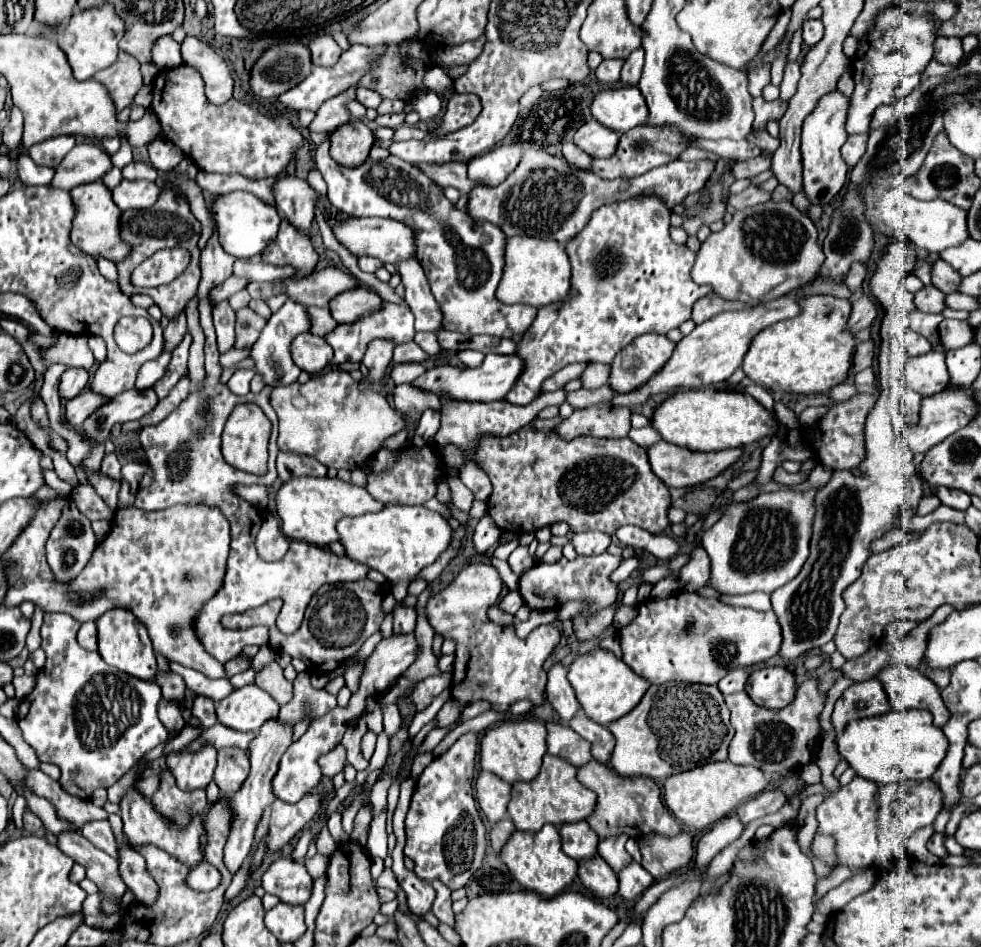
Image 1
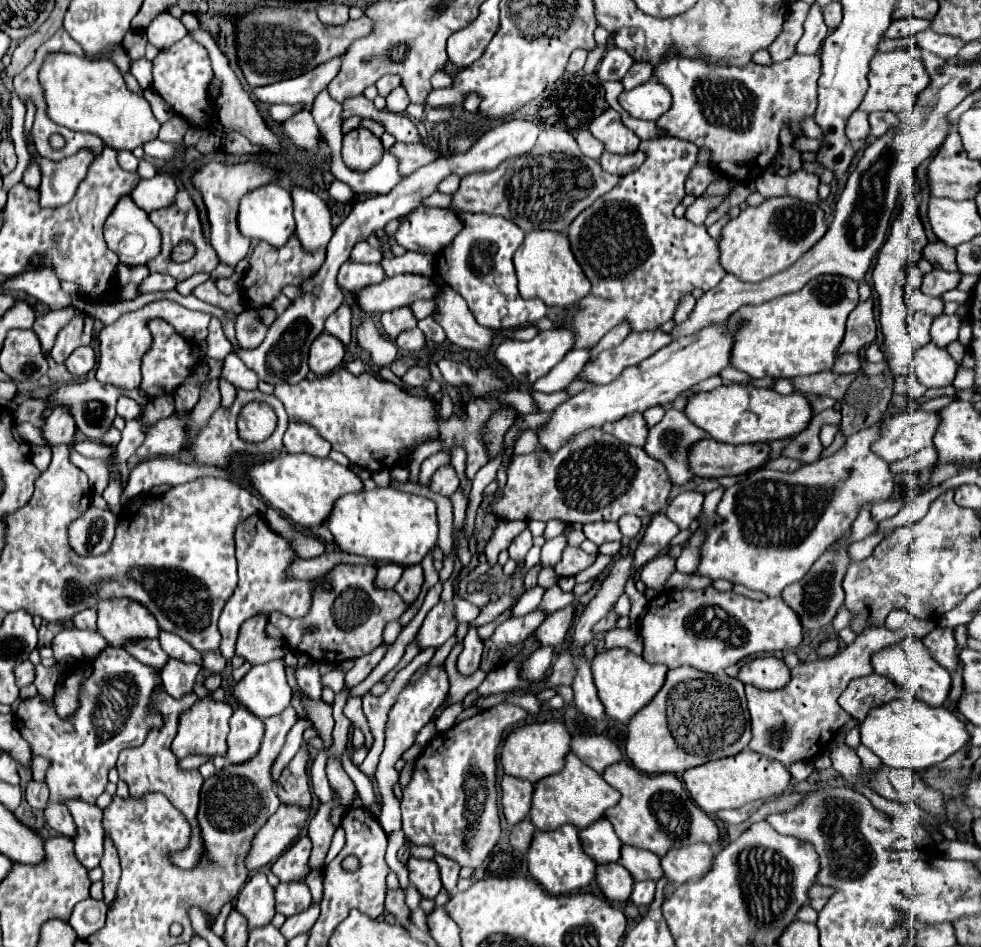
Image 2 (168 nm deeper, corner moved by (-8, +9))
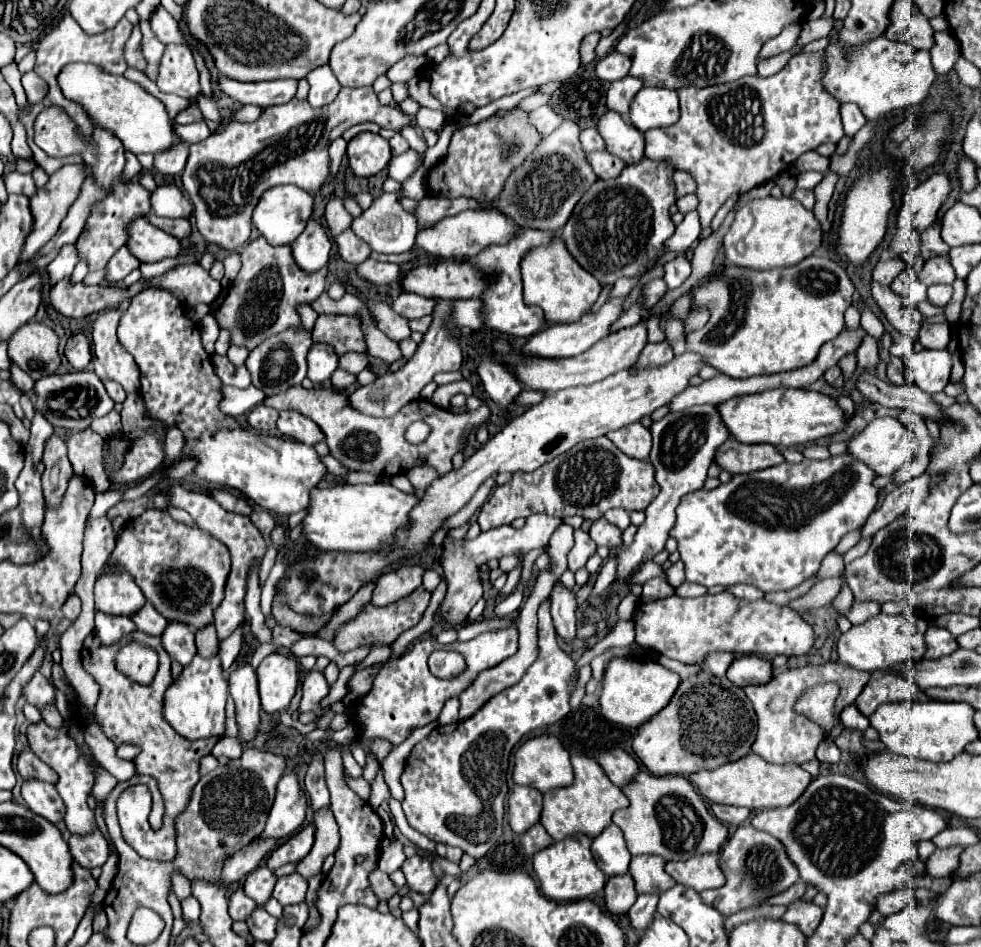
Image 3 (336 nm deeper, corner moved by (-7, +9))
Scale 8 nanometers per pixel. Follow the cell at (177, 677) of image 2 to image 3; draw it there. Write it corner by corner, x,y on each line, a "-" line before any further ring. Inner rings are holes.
169,624
169,628
165,630
165,636
161,636
161,640
163,640
163,648
171,656
171,660
179,662
181,666
187,666
193,660
193,656
197,654
193,636
195,634
187,624

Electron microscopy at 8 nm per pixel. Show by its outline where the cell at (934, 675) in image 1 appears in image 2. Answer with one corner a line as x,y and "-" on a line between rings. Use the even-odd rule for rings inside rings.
934,628
930,634
922,638
924,646
930,650
934,660
942,664
948,672
954,672
958,666
958,652
952,628

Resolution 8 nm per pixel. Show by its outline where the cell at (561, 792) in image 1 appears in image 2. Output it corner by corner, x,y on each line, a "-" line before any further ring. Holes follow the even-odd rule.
574,752
566,756
566,766
562,772
548,776
534,784
534,798
530,820
538,830
556,830
564,824
574,824
576,828
588,828
596,820
604,818
604,812
610,806
616,806
620,800
620,792
614,790
606,780
594,772
588,764
584,764

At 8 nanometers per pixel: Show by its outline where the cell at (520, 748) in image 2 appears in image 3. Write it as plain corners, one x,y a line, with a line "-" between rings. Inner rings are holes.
541,734
525,740
515,748
513,754
513,780
515,784
527,784
537,788
539,792
547,792
551,788
561,788
573,782
573,768
569,764
569,752
563,748
559,738

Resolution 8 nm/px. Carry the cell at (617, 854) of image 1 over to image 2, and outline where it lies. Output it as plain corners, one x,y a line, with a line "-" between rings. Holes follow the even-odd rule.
622,846
620,864
632,874
632,878
636,882
638,880
658,882
664,876
662,866
660,866
660,858
650,850
642,850
642,848
634,848
634,846

